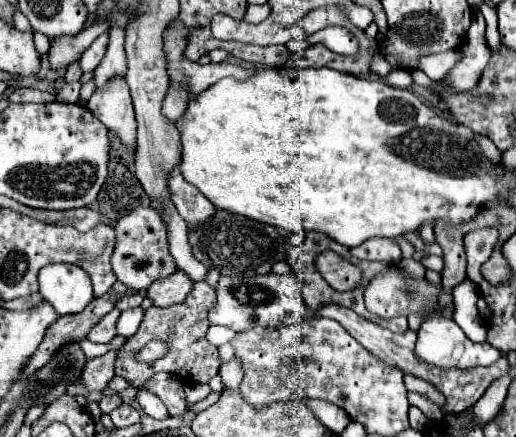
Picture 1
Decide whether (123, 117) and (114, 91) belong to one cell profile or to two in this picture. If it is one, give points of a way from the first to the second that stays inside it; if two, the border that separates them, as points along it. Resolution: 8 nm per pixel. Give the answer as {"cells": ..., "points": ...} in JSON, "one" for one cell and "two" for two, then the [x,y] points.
{"cells":"one","points":[[115,104]]}

